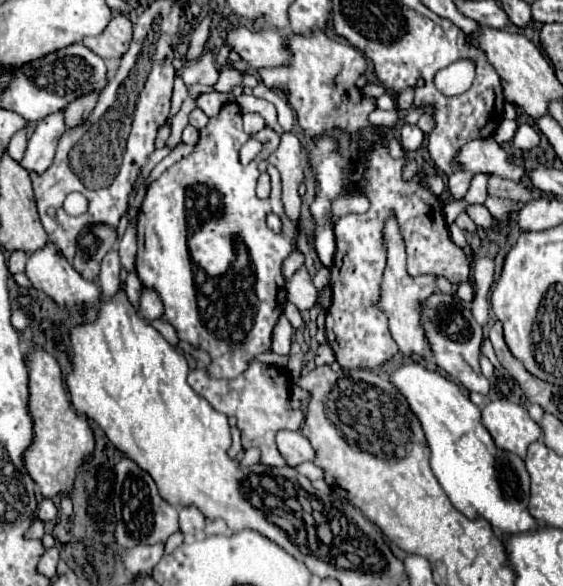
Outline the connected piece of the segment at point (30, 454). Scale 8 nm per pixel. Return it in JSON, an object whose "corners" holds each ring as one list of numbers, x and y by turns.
{"corners":[[34,348,32,354,28,354,28,366,30,366,30,380,28,380,28,388,30,388,30,414,34,420,34,442,28,448,28,452,24,454,24,464,28,474,32,476,32,480,38,484,42,496,50,496,56,498,60,494,70,494,76,486,76,470,84,464,90,462,94,450,96,450,96,442,94,442,94,434,86,422,84,416,76,414,76,410,72,408,64,382,62,382,62,370,56,362,54,356,50,356,48,352,44,352,42,348]]}

